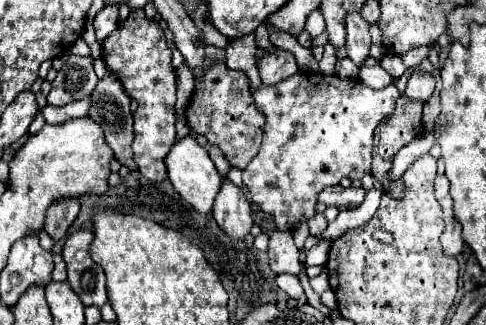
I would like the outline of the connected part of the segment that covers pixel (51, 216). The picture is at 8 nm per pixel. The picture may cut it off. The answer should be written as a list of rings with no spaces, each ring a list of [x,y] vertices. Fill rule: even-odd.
[[[66,198],[56,204],[52,204],[46,212],[46,222],[44,230],[50,234],[50,238],[56,242],[66,236],[70,224],[76,220],[80,212],[80,202],[76,198]]]

